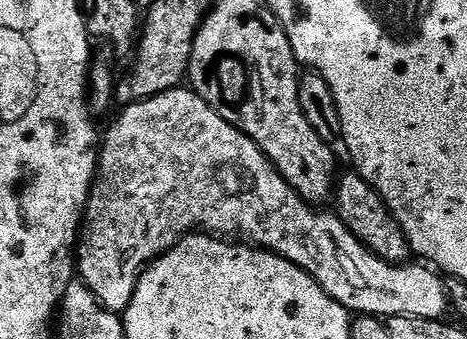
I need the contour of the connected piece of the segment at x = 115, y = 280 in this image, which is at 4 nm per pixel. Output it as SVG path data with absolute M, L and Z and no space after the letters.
M178 89L168 91L162 95L156 95L150 99L145 99L141 103L131 103L124 108L125 111L109 127L109 132L104 132L103 142L99 147L97 156L97 174L93 180L93 186L89 189L89 198L85 200L85 210L83 212L83 222L79 228L79 238L75 248L75 271L79 276L80 282L91 289L91 293L102 303L108 311L124 313L129 308L129 302L135 289L137 281L141 278L143 268L152 263L154 259L164 255L165 252L173 248L181 239L194 233L208 233L214 237L236 237L242 244L252 245L258 249L270 251L273 255L283 257L299 269L303 269L315 282L321 286L326 293L339 305L343 305L351 313L357 315L375 315L378 317L419 317L420 319L439 319L446 318L445 311L450 310L449 298L445 292L445 279L436 270L422 265L417 261L409 261L404 265L399 263L388 263L380 259L378 255L368 251L353 234L349 232L336 214L329 213L324 215L321 209L312 204L306 203L305 199L299 197L297 191L287 185L287 181L273 168L273 162L261 152L237 127L232 127L207 101L203 101L191 89Z

